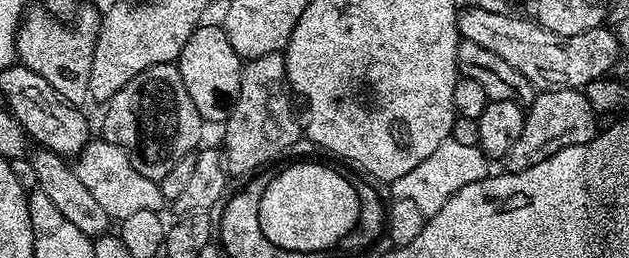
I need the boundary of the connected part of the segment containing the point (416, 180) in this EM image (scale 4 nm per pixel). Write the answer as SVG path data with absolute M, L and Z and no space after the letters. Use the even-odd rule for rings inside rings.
M449 139L440 144L426 159L422 159L418 167L413 167L411 171L406 171L406 175L390 182L391 196L410 199L410 203L415 203L418 211L422 211L422 215L427 219L438 215L438 211L442 211L442 207L450 203L453 195L462 191L462 187L470 187L470 183L478 183L489 177L488 165L490 159L480 150L479 145L465 147L462 143L454 143Z

